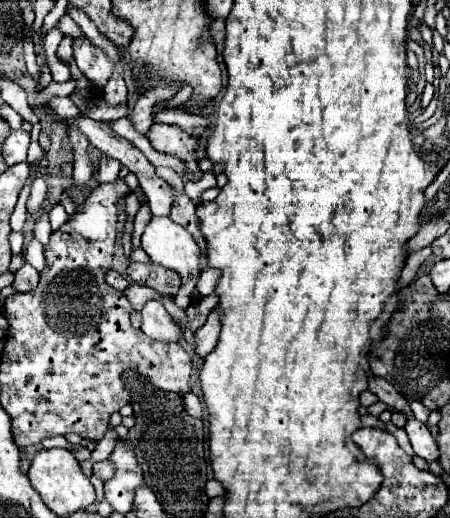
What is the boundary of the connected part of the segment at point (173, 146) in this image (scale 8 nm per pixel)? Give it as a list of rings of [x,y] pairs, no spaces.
[[[153,123],[147,137],[157,151],[175,155],[181,161],[185,161],[187,171],[189,171],[189,179],[197,181],[197,179],[203,177],[203,173],[197,165],[197,157],[195,157],[195,149],[197,149],[197,139],[195,137],[187,135],[177,125],[161,125],[161,123]]]

